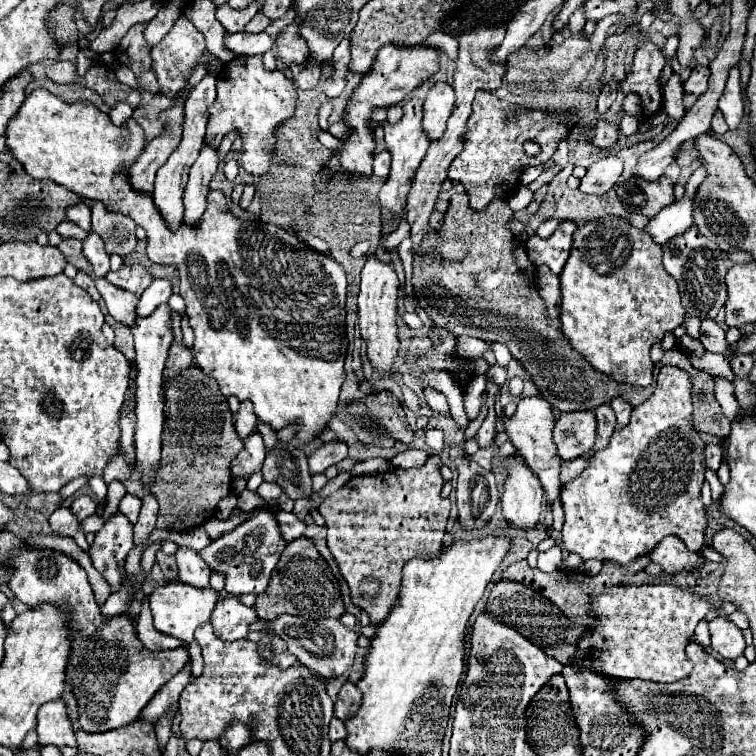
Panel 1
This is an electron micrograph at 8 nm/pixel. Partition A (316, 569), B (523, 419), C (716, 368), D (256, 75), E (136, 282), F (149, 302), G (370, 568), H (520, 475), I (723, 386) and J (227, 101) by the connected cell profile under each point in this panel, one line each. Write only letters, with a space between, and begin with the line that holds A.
A
B
C
D J
E
F
G
H
I

